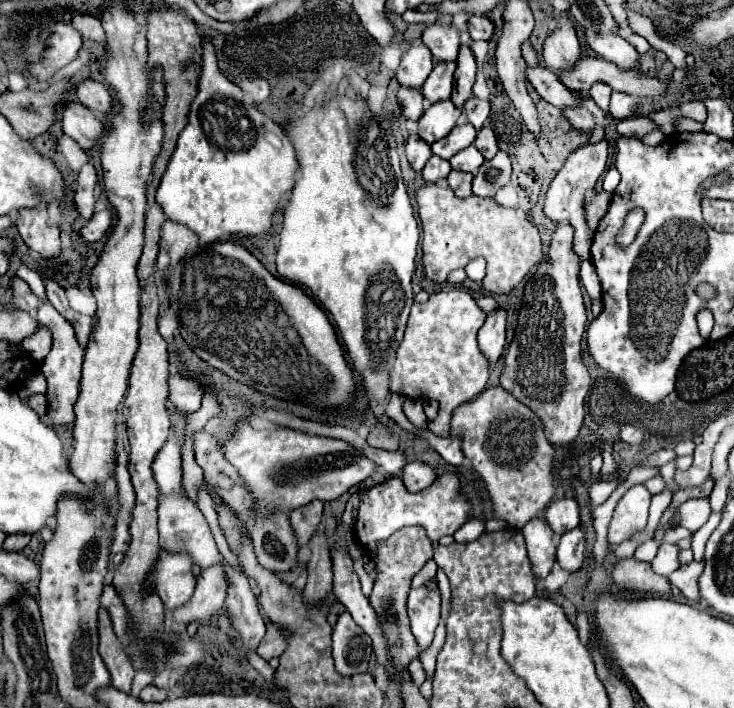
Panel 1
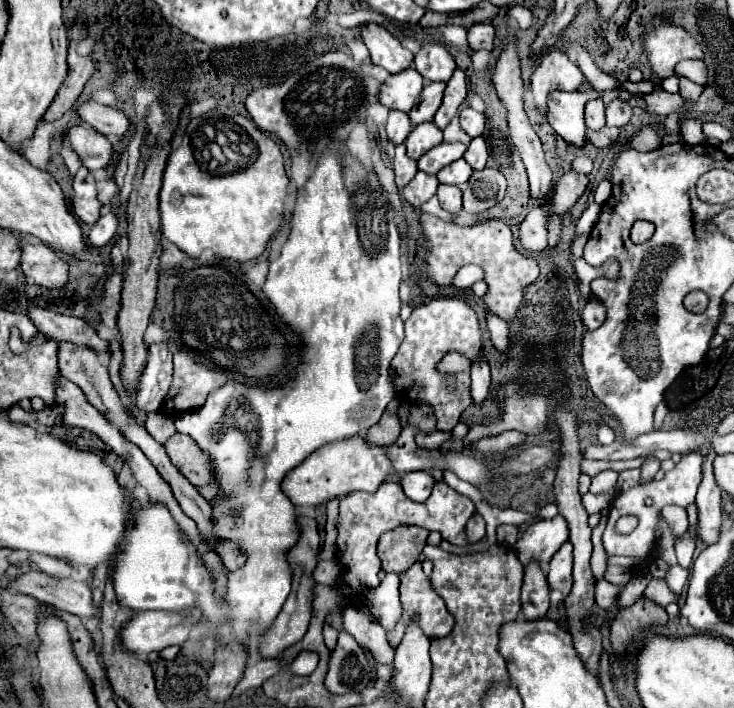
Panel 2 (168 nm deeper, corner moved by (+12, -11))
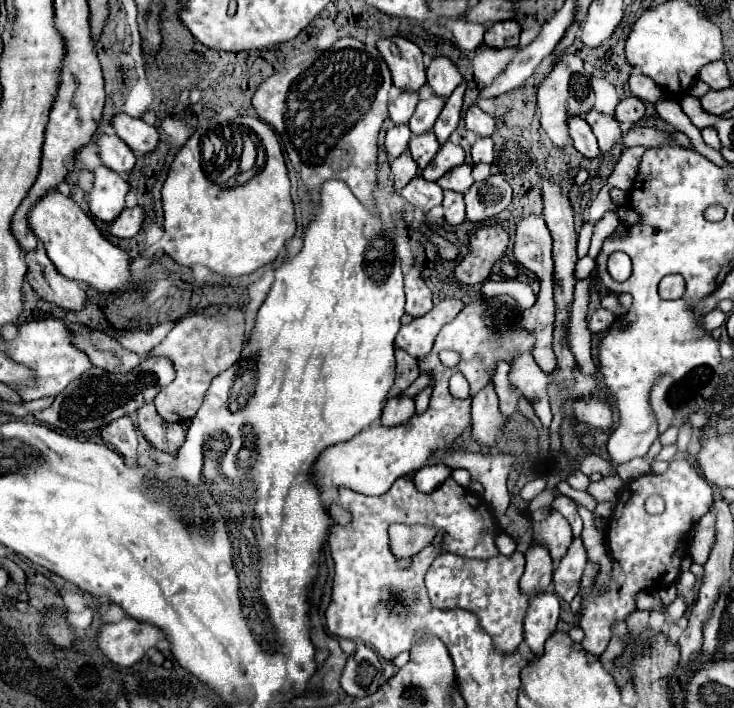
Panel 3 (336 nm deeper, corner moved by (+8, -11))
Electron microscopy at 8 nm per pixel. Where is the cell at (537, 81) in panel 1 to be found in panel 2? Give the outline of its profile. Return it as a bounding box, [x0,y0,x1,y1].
[548,91,588,147]

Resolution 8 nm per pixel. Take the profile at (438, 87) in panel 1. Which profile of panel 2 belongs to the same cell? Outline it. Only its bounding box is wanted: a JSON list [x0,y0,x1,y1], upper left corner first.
[408,83,446,127]

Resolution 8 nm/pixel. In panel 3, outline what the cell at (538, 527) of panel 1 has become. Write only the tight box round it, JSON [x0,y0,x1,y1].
[524,593,560,655]

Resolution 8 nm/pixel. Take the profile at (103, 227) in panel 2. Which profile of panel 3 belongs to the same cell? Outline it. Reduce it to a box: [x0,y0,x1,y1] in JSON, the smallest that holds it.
[108,207,144,237]

